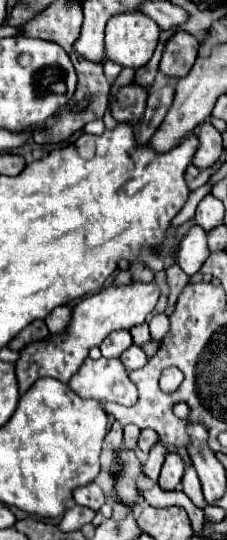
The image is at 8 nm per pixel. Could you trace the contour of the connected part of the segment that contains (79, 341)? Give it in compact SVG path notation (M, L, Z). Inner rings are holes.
M130 282L124 286L110 284L108 288L102 288L94 296L86 296L72 314L70 326L56 336L50 336L48 340L34 342L22 350L20 360L16 362L16 376L20 394L24 394L38 378L50 376L60 382L68 382L80 364L88 358L88 350L96 344L102 344L102 340L114 332L114 330L130 330L132 326L138 326L146 320L146 316L154 310L160 296L160 288L156 282Z

